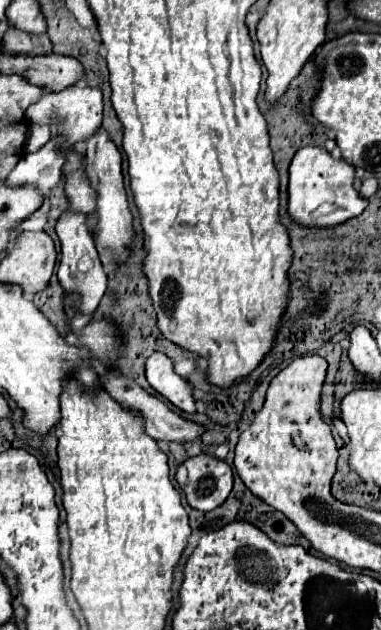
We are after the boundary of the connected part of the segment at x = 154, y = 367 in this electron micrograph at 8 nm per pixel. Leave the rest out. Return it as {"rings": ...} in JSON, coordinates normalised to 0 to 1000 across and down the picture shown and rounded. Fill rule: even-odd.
{"rings":[[[402,560],[386,570],[381,595],[386,595],[391,611],[417,627],[428,627],[438,637],[449,637],[465,649],[475,649],[486,656],[507,656],[512,652],[507,617],[480,598],[470,598],[454,589],[454,576],[449,576],[449,570],[438,563]]]}

